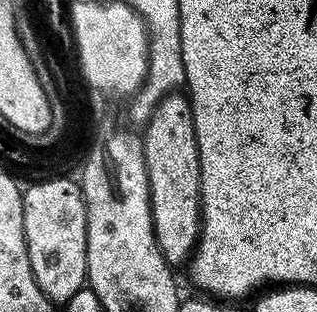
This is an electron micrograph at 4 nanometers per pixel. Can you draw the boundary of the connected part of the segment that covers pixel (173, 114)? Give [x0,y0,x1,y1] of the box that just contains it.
[141,91,203,267]

